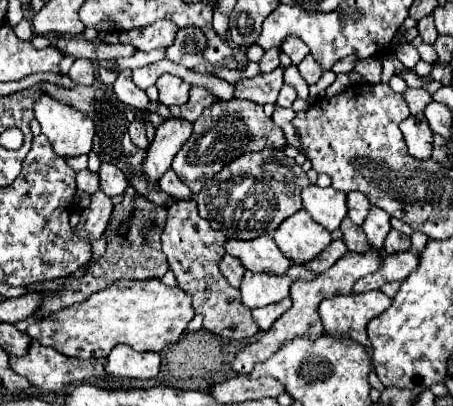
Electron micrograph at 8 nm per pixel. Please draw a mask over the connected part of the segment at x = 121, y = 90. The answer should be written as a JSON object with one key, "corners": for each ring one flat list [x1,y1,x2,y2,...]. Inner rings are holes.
{"corners":[[122,69,122,71,118,73,118,77,116,77,112,89,114,89,116,97,118,97,124,105,128,105,128,107,132,107,132,109,136,109,136,111,146,111,146,109,150,107,148,95,134,85,134,81,132,81,132,71,130,71,130,69]]}

